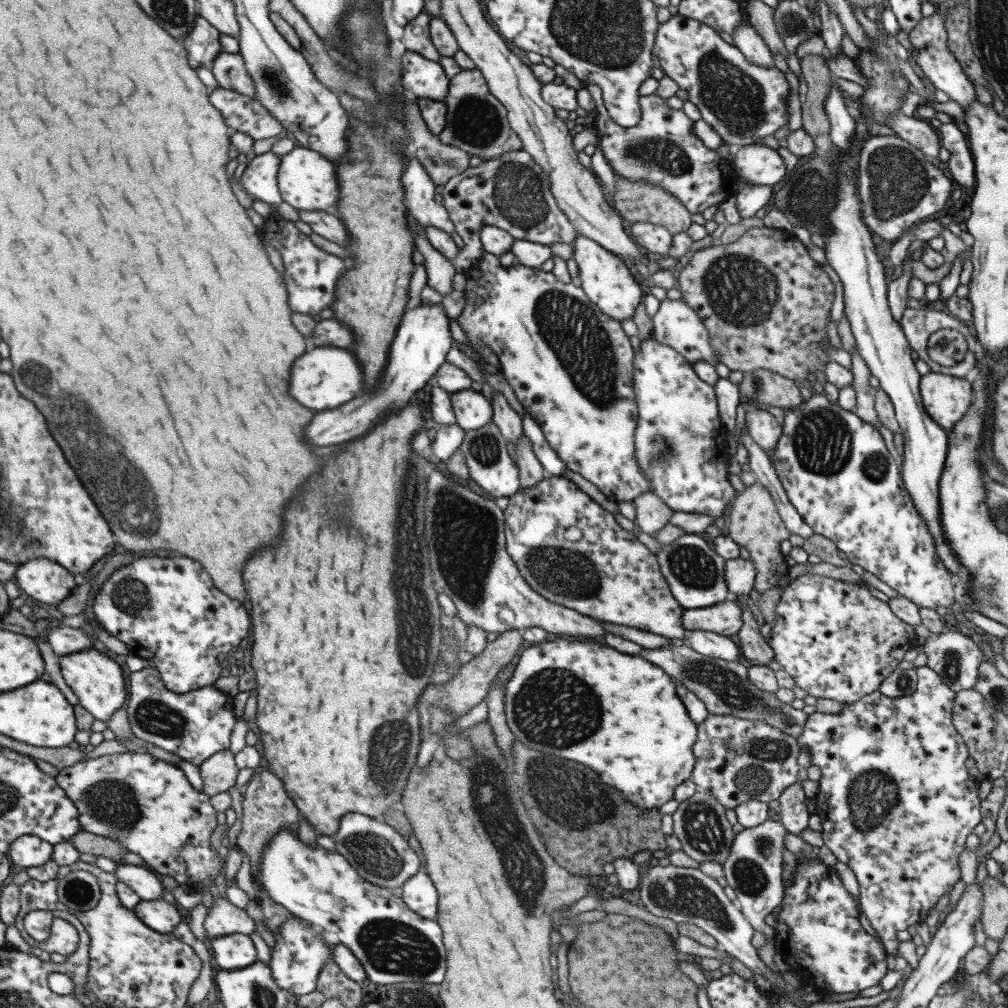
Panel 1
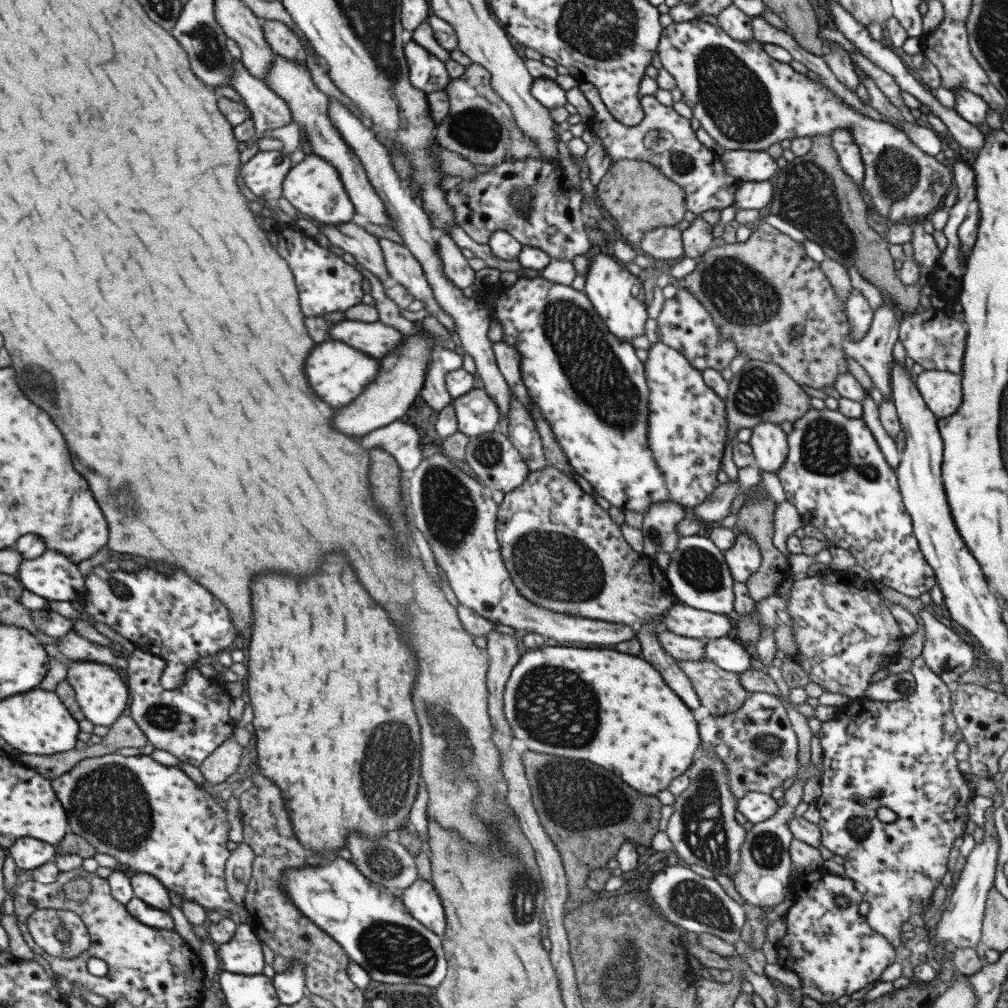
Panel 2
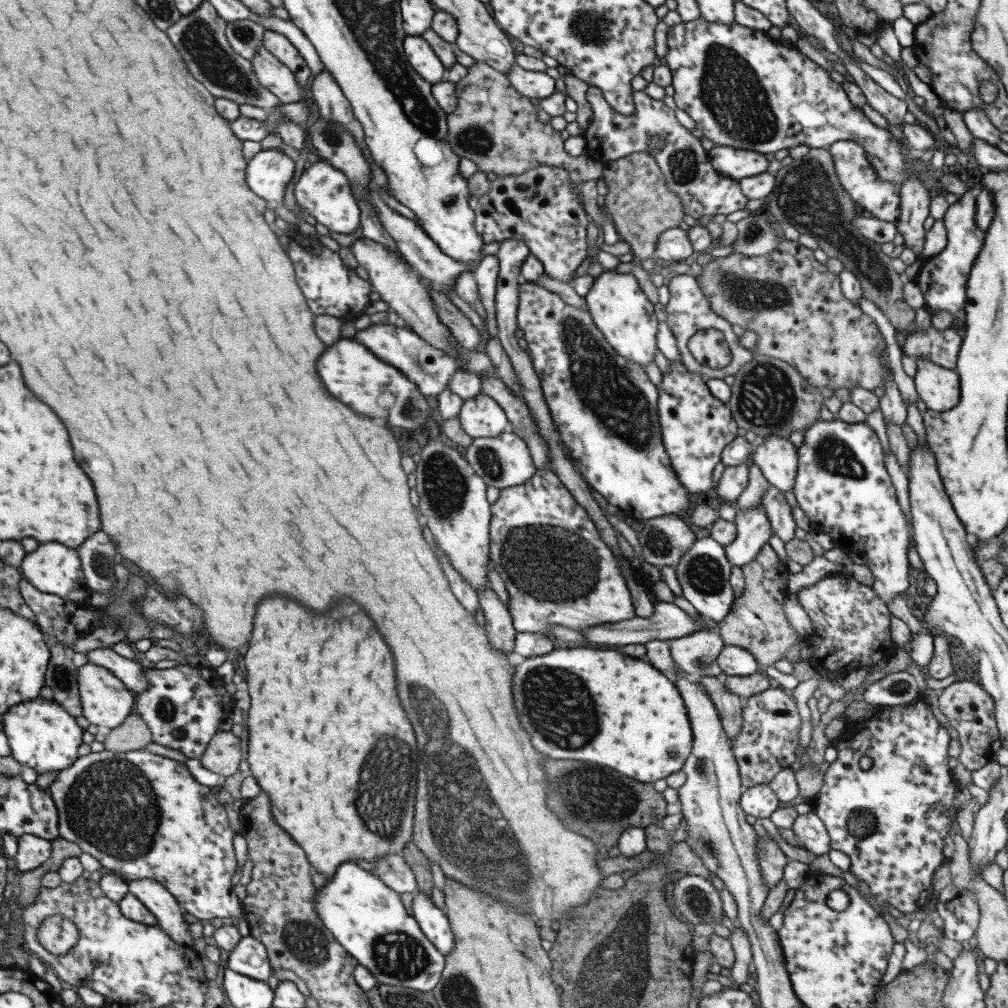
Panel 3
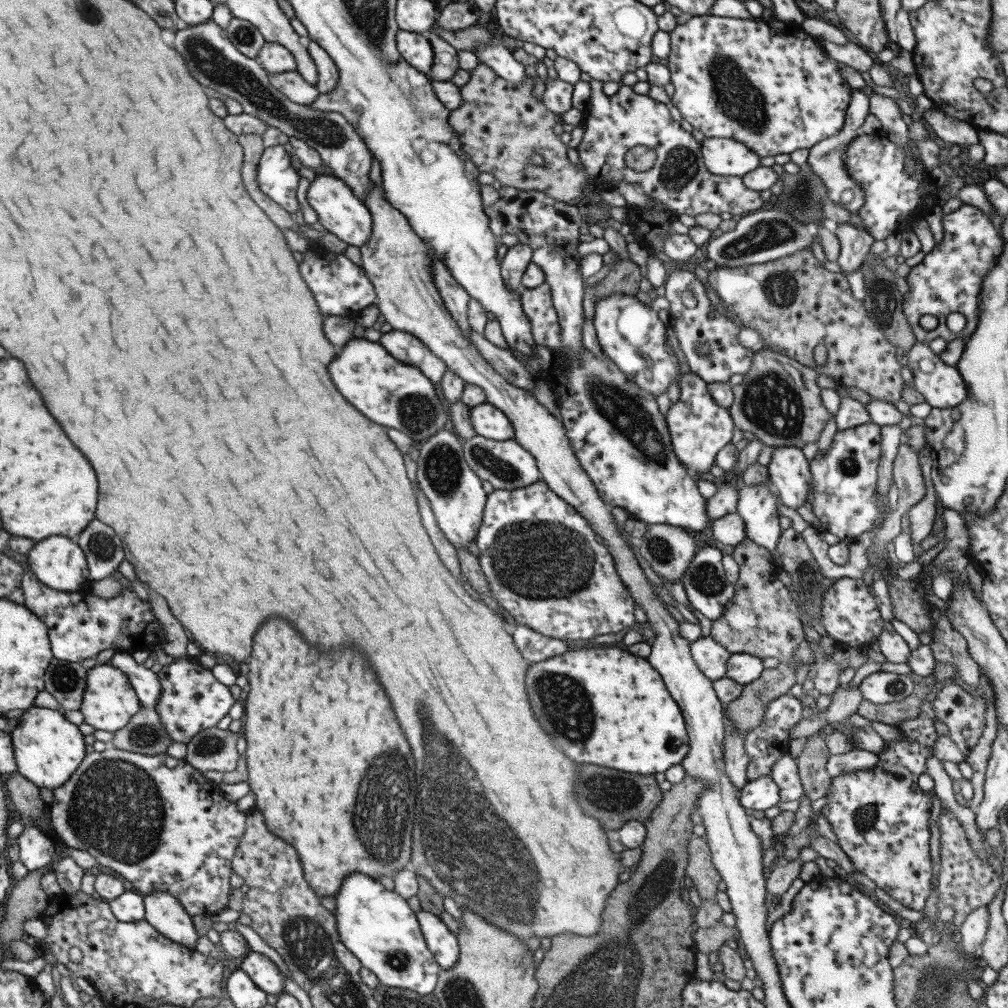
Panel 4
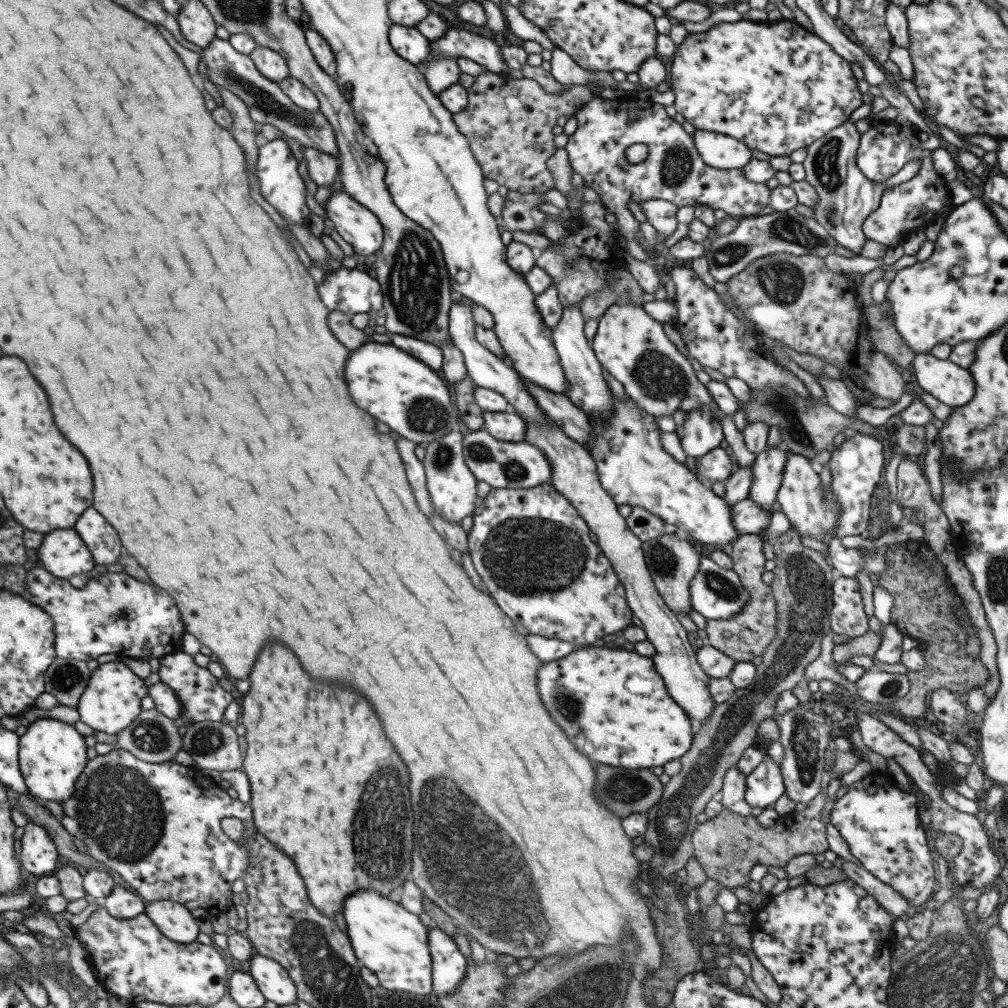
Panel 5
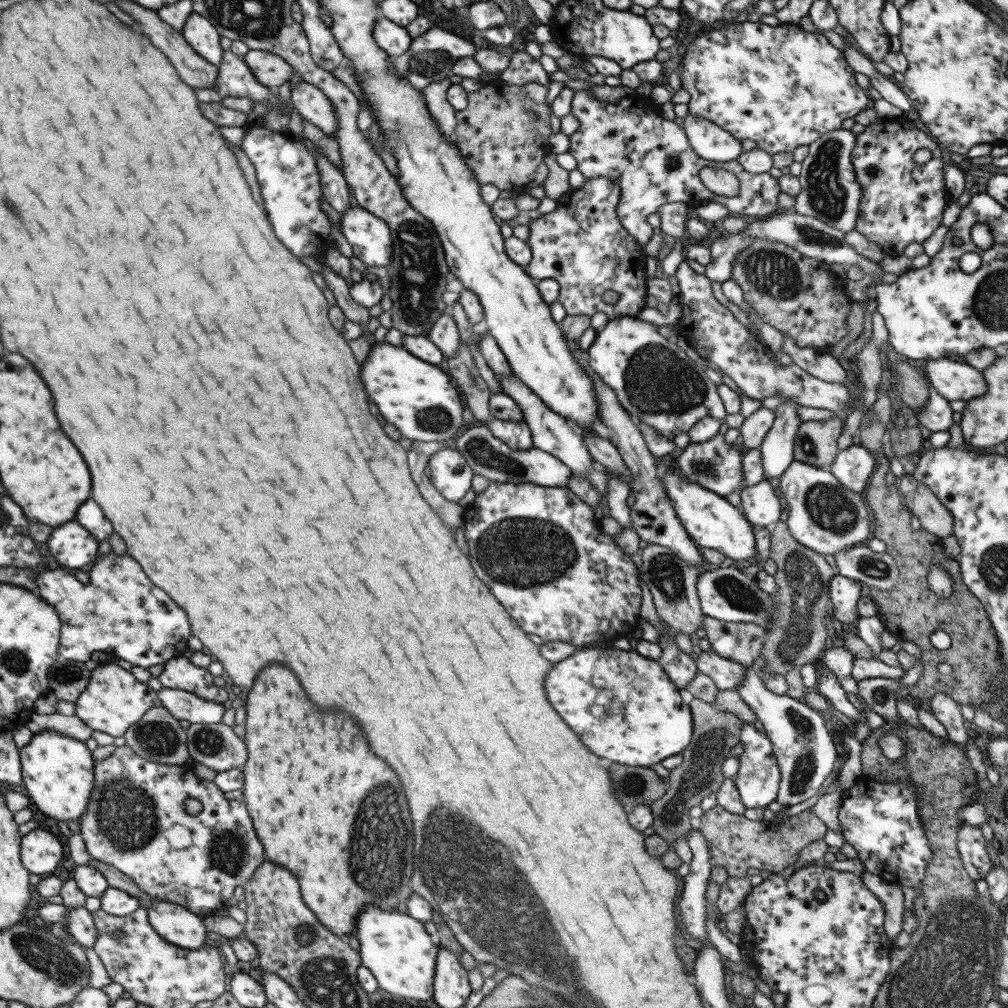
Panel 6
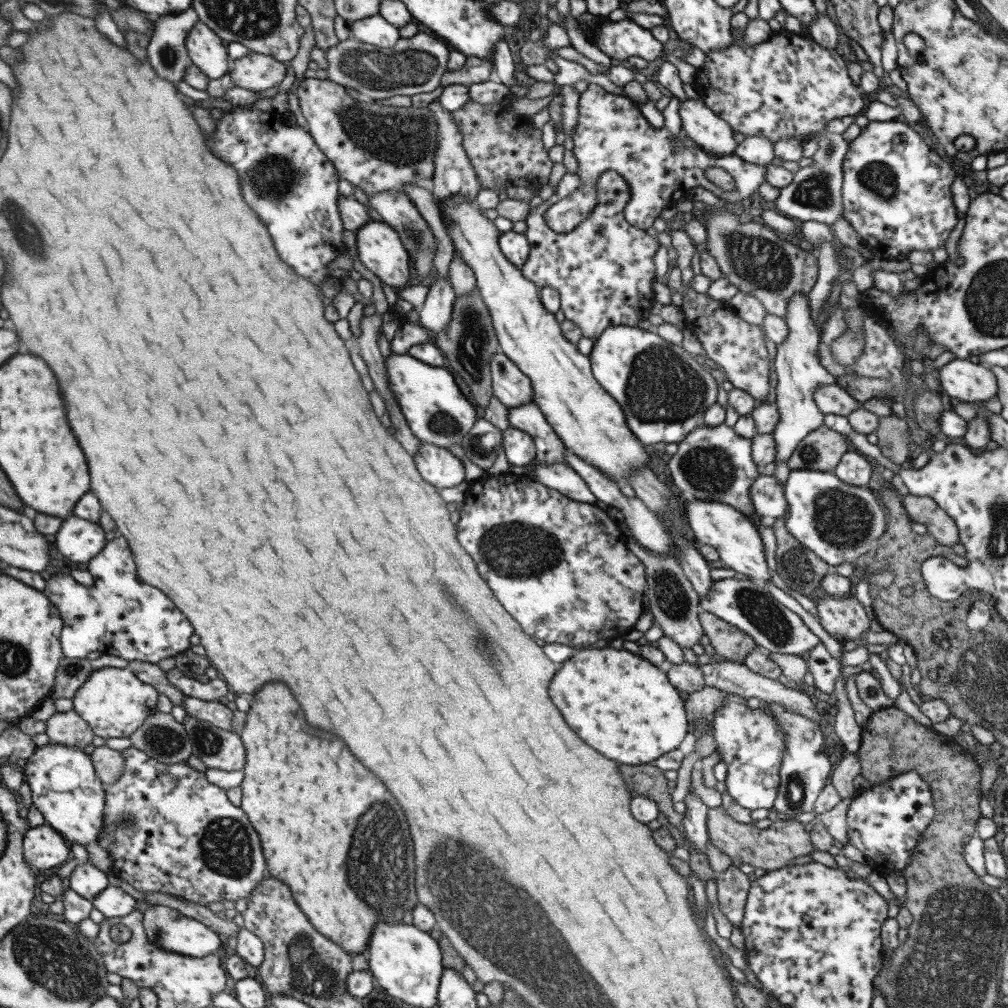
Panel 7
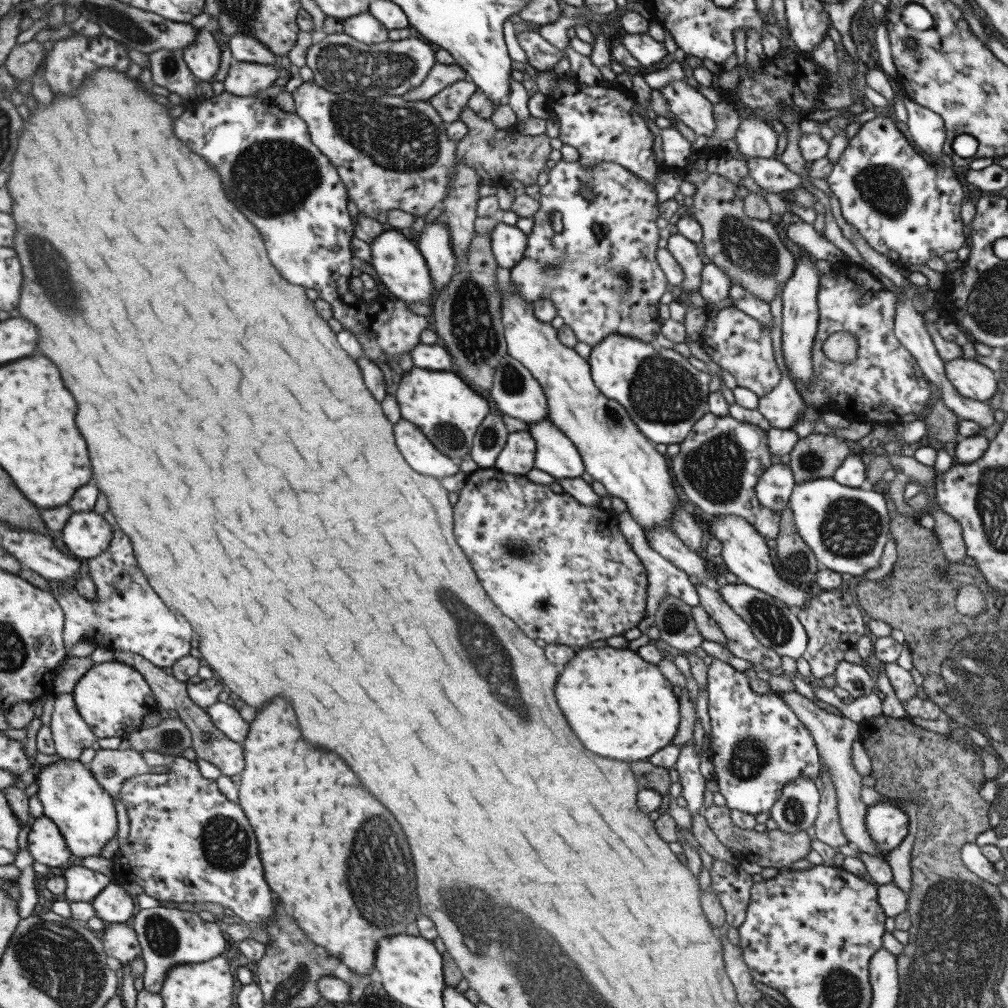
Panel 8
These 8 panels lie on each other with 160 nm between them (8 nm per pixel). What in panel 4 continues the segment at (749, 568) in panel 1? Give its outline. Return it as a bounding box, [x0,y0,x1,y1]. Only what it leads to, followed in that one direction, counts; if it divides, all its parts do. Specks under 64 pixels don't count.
[736,480,782,554]

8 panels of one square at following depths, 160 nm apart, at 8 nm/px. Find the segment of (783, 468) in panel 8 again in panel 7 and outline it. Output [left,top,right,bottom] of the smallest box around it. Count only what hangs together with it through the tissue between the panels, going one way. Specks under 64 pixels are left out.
[748,475,788,520]

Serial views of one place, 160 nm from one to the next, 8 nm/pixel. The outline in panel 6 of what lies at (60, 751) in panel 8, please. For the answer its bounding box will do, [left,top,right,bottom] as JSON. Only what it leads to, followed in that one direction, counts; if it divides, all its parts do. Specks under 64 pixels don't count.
[23,712,92,742]

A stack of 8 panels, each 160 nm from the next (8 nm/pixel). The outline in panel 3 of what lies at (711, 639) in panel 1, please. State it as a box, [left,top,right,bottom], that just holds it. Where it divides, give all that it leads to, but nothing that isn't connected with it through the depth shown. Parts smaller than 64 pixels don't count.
[716,646,762,676]

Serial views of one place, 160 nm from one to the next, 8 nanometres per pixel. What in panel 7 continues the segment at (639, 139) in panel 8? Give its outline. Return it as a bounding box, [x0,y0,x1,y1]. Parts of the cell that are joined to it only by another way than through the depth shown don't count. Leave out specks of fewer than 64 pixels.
[543,83,766,233]

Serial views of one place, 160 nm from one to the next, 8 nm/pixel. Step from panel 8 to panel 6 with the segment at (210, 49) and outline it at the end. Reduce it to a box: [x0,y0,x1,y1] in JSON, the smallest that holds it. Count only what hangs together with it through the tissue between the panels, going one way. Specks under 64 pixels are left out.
[181,12,223,66]

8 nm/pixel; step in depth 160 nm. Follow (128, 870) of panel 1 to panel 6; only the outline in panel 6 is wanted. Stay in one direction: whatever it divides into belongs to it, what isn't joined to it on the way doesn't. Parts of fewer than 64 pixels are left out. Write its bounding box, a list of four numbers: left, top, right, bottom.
[147,902,207,950]

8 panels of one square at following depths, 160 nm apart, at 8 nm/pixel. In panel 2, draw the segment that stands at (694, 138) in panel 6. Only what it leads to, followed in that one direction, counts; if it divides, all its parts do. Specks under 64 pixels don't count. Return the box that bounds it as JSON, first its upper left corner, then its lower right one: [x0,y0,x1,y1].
[719,150,777,182]

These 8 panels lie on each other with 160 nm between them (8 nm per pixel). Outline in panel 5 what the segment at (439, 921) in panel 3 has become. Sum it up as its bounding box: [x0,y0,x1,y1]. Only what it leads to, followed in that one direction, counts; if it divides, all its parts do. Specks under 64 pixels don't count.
[427,925,466,997]

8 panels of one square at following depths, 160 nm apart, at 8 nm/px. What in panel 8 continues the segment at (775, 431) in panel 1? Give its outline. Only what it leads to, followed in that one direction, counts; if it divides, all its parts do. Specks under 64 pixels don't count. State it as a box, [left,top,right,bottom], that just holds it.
[788,477,889,579]

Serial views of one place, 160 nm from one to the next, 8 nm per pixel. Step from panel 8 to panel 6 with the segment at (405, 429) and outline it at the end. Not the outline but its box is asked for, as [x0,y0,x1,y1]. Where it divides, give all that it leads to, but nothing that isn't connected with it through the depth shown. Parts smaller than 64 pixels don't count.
[429,446,472,503]

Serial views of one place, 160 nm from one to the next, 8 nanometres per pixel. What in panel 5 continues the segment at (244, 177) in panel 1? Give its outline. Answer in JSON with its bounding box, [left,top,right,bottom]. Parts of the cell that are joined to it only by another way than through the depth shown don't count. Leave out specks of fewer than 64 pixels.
[255,137,309,227]

